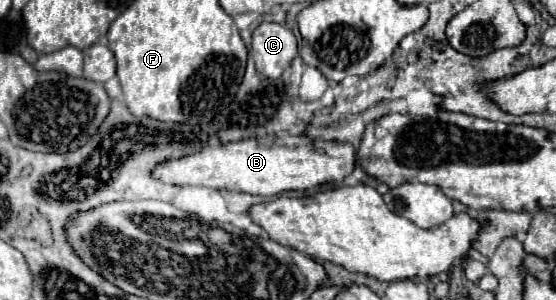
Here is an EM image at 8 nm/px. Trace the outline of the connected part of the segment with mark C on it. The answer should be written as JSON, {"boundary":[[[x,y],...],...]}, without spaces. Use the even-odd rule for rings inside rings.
{"boundary":[[[263,21],[253,31],[251,51],[257,71],[269,79],[277,79],[297,55],[297,39],[285,25]]]}

